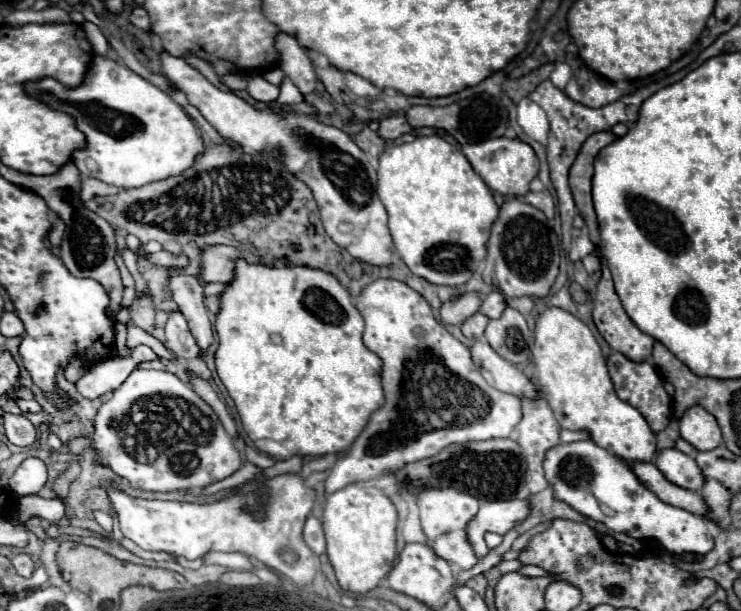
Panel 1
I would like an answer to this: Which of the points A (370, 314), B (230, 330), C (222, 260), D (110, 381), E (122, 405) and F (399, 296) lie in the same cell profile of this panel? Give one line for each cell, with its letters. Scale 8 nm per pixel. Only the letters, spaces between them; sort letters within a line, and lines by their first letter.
A F
B
C
D
E

